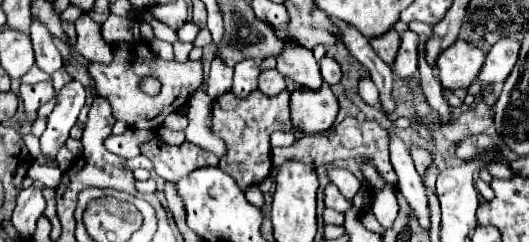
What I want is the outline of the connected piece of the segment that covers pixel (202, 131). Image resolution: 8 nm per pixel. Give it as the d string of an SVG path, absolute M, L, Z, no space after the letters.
M195 91L191 97L189 97L189 125L185 129L185 139L199 145L199 147L205 147L207 151L213 151L217 157L223 157L225 153L225 143L219 139L219 137L213 137L209 135L209 119L211 119L211 103L213 99L203 91Z

